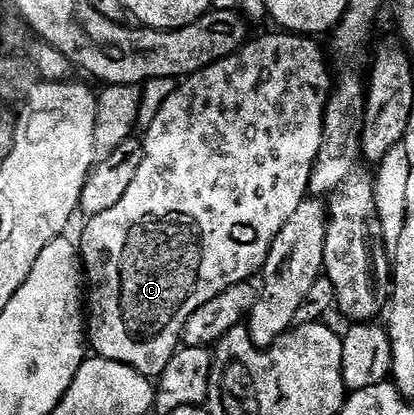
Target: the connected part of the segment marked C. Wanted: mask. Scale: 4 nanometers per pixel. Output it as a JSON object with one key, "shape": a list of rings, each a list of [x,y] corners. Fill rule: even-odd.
{"shape":[[[290,32],[274,33],[267,34],[264,38],[252,37],[236,54],[214,62],[212,66],[180,81],[169,100],[161,104],[161,112],[157,112],[153,124],[145,128],[141,138],[144,159],[137,168],[133,182],[126,189],[125,196],[108,211],[86,219],[87,227],[83,230],[83,239],[78,239],[77,245],[85,271],[85,282],[89,287],[85,298],[85,334],[89,339],[90,349],[92,346],[95,349],[92,351],[98,357],[132,366],[146,378],[158,379],[181,346],[185,320],[189,320],[189,316],[193,316],[193,312],[197,312],[201,304],[209,304],[209,300],[225,292],[225,288],[258,275],[262,271],[263,261],[269,256],[273,240],[279,235],[289,216],[293,216],[293,212],[297,212],[297,208],[308,197],[311,173],[323,139],[323,117],[327,111],[327,99],[333,89],[333,70],[329,65],[328,55],[327,58],[323,55],[323,50],[315,43],[318,41],[314,37]]]}

